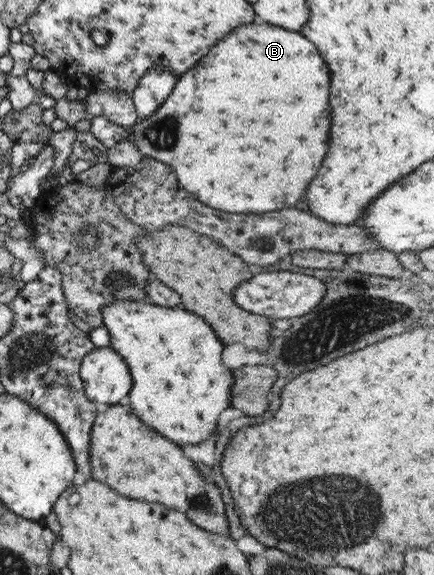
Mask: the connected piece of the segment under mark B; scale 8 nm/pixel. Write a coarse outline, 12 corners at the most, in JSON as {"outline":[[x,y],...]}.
{"outline":[[234,28],[132,125],[210,208],[294,206],[320,168],[328,68]]}

